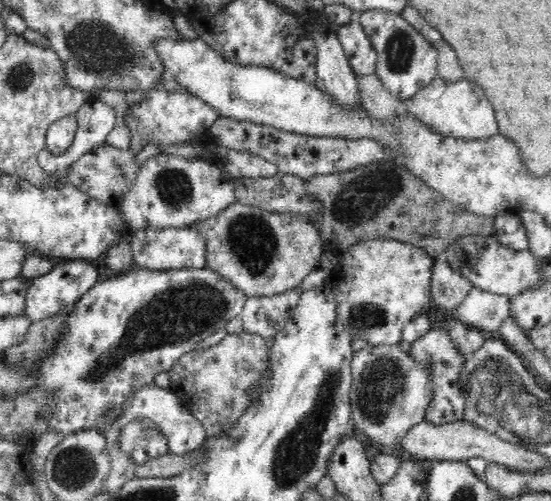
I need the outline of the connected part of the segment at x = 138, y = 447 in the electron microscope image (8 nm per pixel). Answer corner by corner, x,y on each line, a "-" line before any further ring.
131,422
123,428
122,447
134,455
135,462
141,464
151,458
168,452
165,436
153,422

